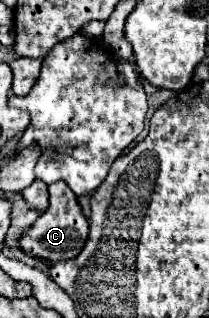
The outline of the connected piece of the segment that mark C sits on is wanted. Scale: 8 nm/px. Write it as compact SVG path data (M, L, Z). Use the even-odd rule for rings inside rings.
M58 181L56 185L48 187L50 191L50 207L44 215L40 215L30 229L20 237L18 247L38 259L48 259L52 263L66 261L78 257L78 253L84 249L90 233L90 219L84 215L78 197L64 185L64 181Z

